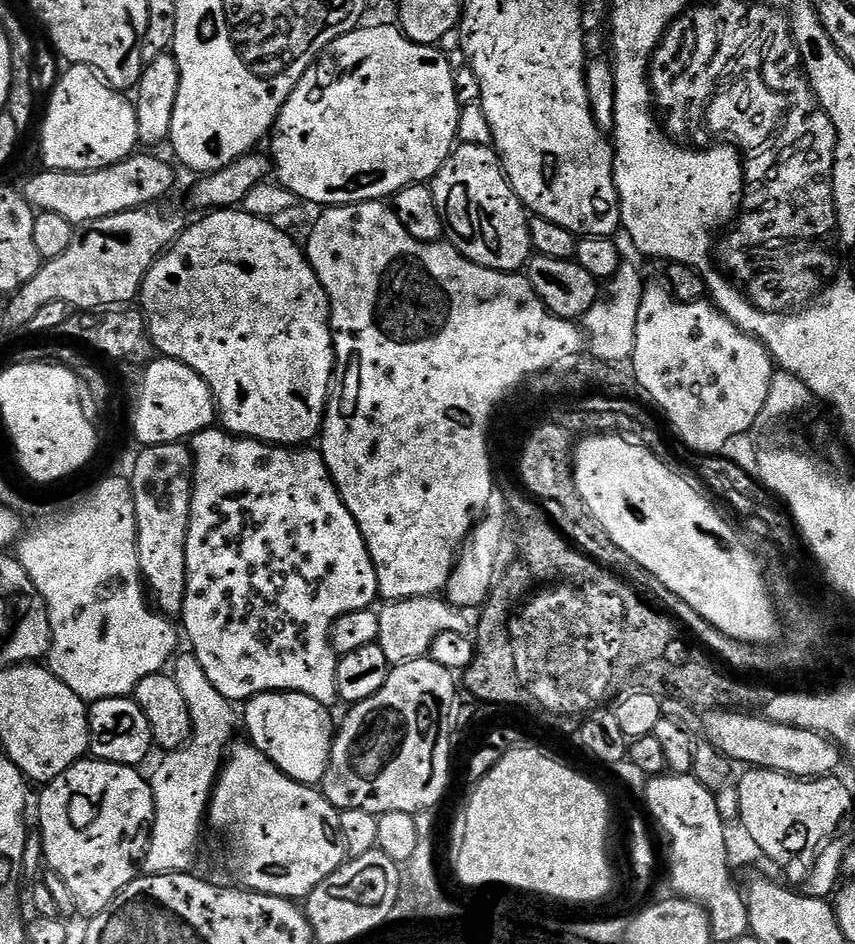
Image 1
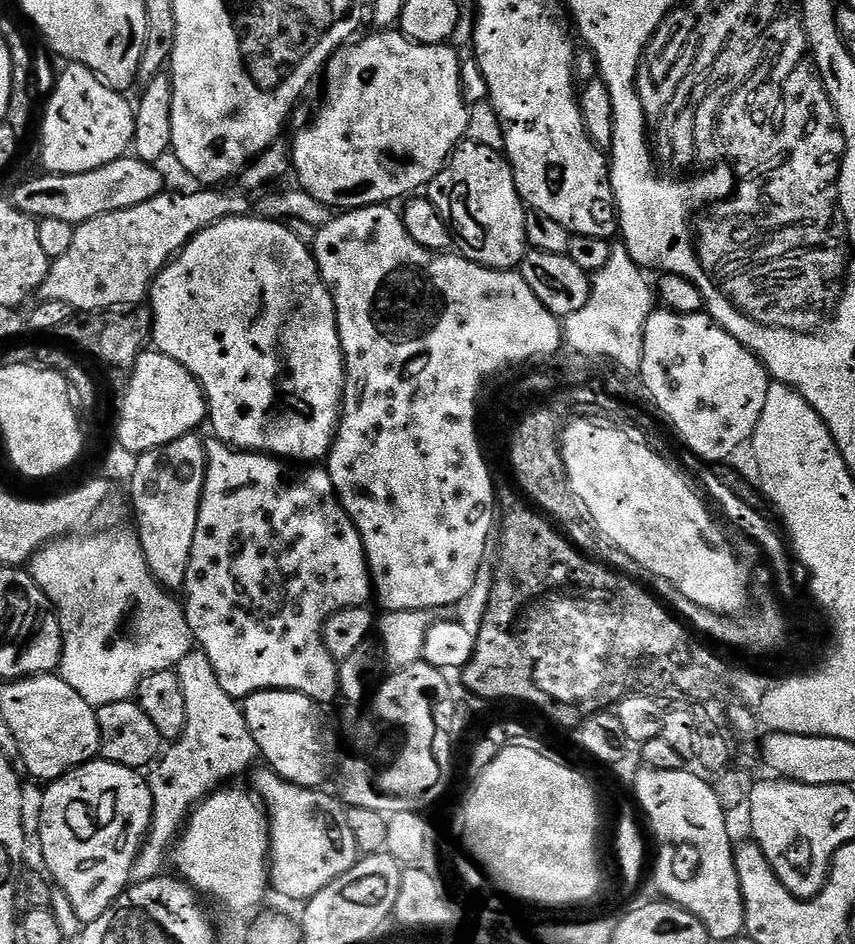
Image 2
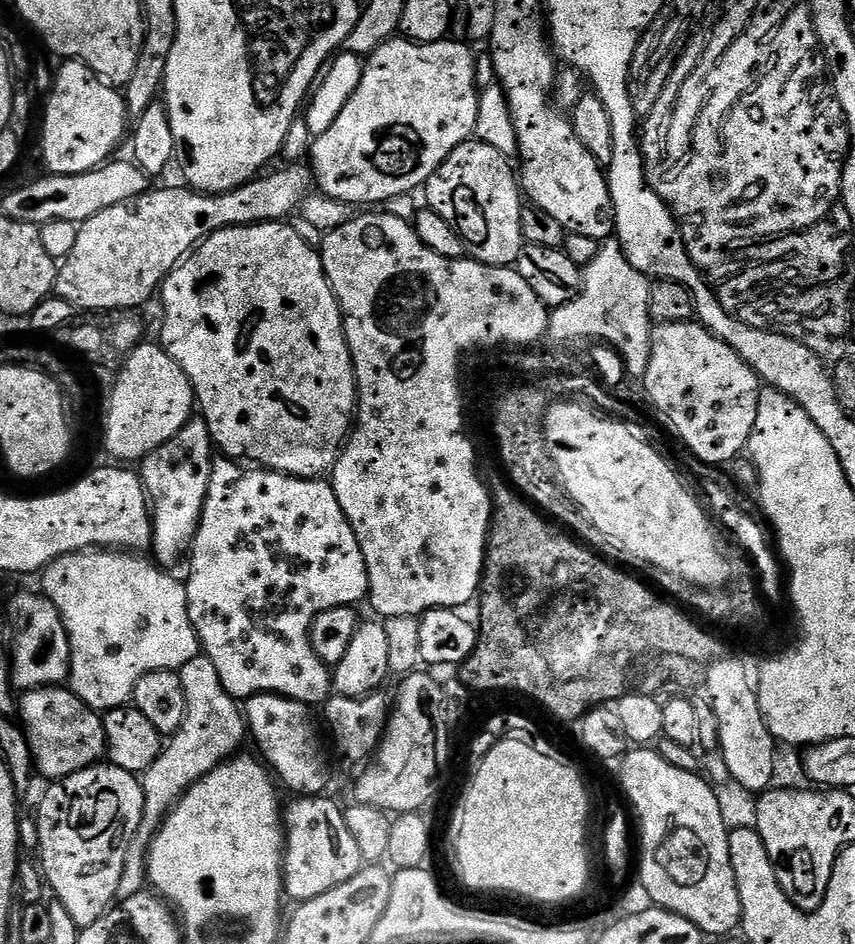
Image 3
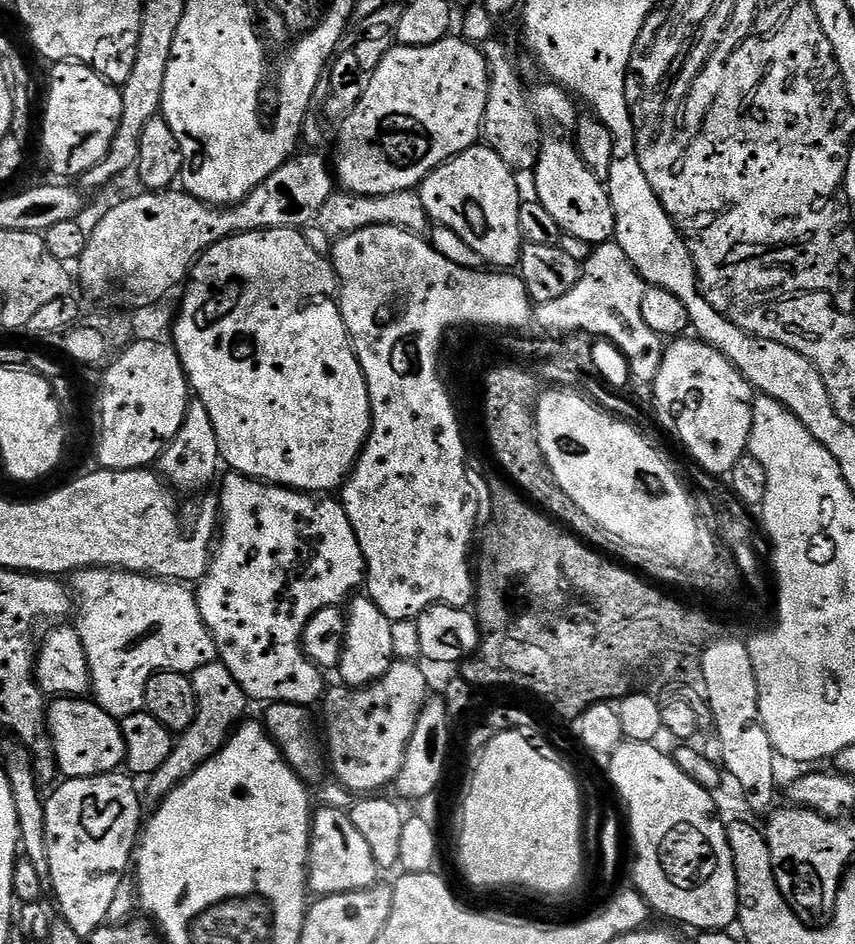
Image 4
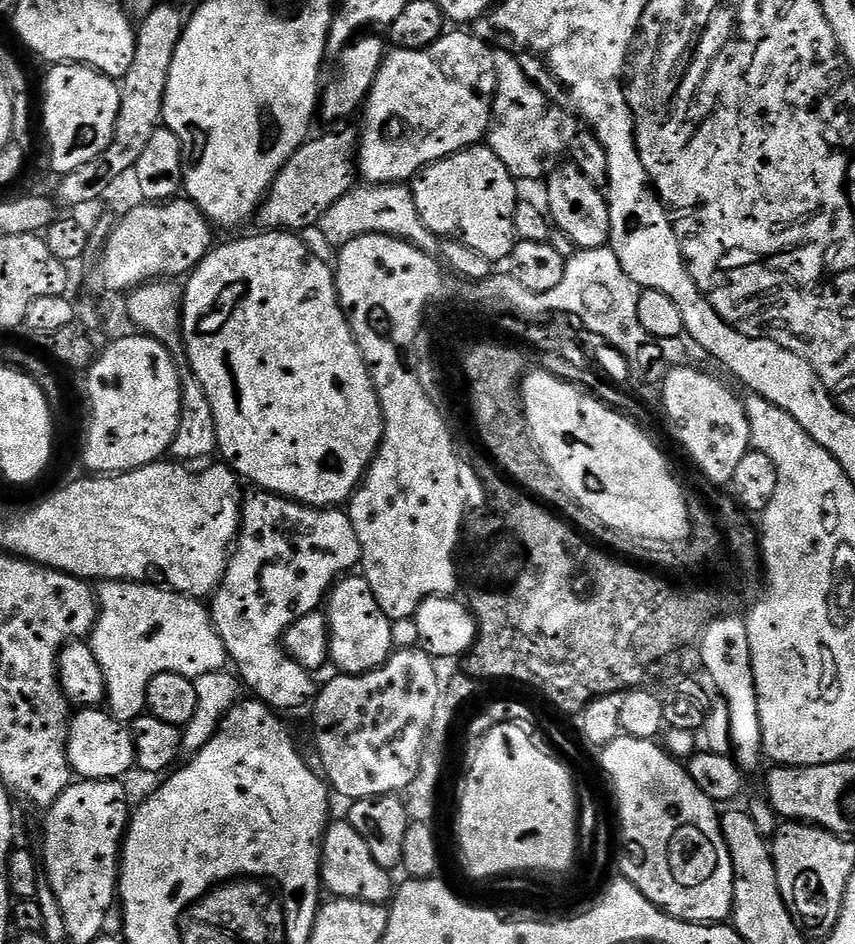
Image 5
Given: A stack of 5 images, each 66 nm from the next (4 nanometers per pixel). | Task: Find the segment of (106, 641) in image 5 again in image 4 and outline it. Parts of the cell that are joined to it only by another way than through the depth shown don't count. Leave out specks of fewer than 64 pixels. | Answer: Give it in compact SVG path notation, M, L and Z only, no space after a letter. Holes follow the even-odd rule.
M85 568L75 573L71 580L70 588L78 605L74 612L74 627L86 650L90 696L111 716L123 718L144 711L144 687L155 672L191 674L217 659L214 638L210 630L206 630L206 622L202 622L196 593L191 587L118 568Z

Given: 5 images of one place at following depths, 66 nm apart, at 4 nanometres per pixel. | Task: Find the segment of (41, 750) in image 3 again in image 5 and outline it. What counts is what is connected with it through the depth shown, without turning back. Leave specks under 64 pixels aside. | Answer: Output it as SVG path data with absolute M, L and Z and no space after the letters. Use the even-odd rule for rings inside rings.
M103 707L80 708L77 713L68 729L68 761L80 780L120 780L136 768L134 738L127 723L116 720Z

